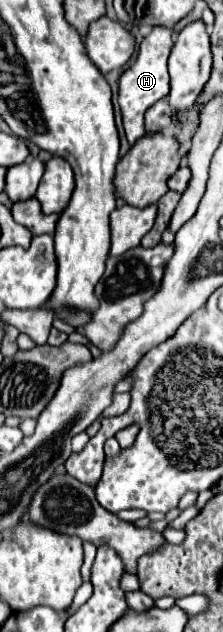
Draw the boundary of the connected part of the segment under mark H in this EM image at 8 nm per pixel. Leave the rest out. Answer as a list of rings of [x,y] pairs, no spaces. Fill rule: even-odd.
[[[152,28],[152,32],[142,40],[140,44],[140,52],[136,62],[120,76],[120,90],[118,90],[118,104],[120,104],[120,112],[122,112],[122,122],[124,122],[124,132],[130,144],[134,144],[138,138],[142,138],[146,134],[144,130],[144,112],[158,102],[160,98],[164,98],[170,92],[170,76],[168,76],[168,56],[172,50],[172,28]]]

